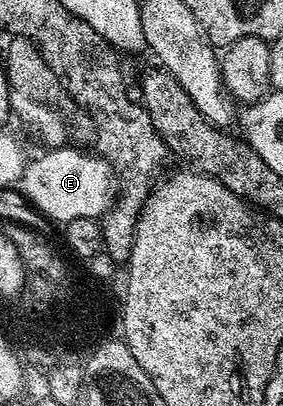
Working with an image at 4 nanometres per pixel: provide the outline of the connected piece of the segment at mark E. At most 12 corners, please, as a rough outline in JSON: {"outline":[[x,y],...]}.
{"outline":[[51,147],[17,188],[48,222],[102,218],[117,200],[106,157]]}

